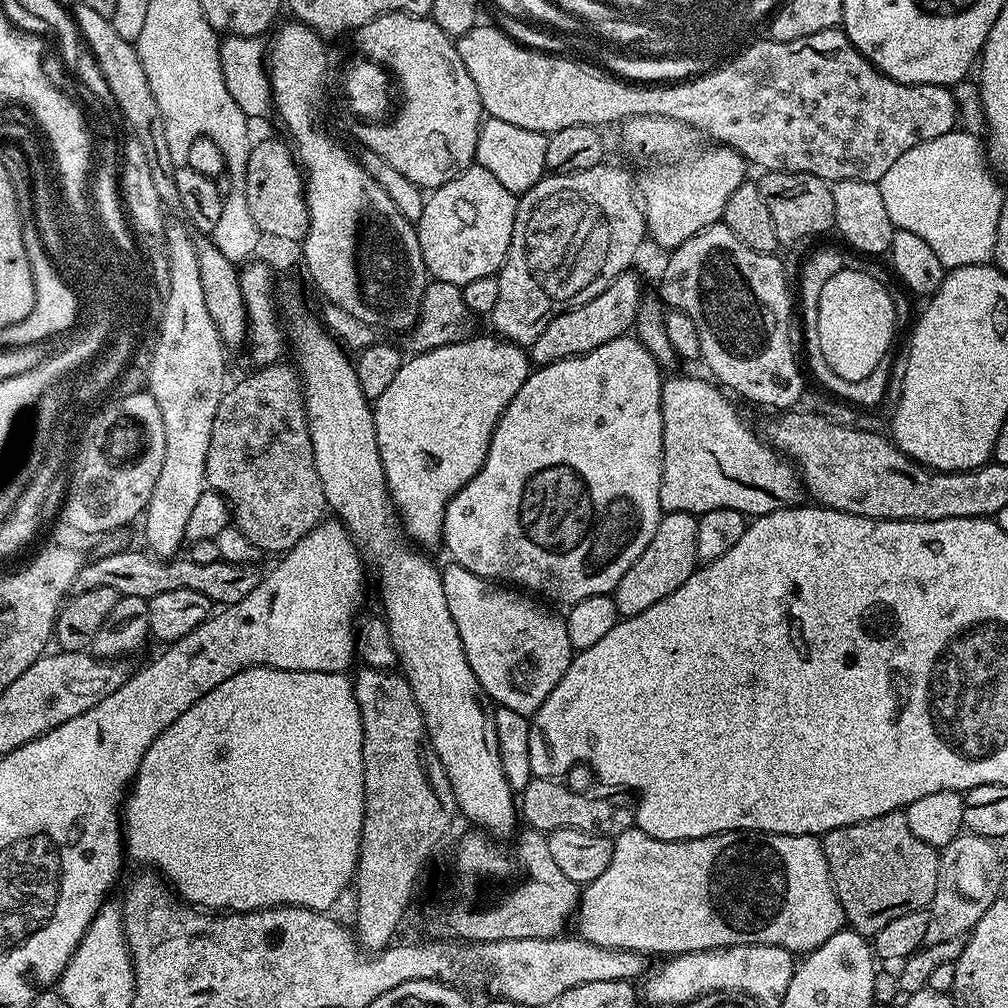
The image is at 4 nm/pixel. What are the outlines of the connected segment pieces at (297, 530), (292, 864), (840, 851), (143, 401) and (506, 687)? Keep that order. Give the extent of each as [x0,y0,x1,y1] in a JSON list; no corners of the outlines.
[[204,362,326,554],[122,666,364,914],[822,811,940,937],[62,390,166,534],[440,562,574,717]]

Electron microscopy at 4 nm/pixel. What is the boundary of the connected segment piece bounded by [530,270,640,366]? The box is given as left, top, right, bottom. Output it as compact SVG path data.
M625 270L612 285L602 290L602 294L598 294L598 298L590 298L590 302L578 304L570 311L555 316L550 326L546 326L546 330L542 330L542 334L538 334L538 338L531 344L531 363L543 366L559 360L569 360L572 356L584 356L598 346L625 335L633 327L640 305L638 280L634 273Z

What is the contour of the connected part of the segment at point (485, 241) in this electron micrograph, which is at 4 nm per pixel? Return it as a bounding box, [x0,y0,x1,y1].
[414,166,517,285]

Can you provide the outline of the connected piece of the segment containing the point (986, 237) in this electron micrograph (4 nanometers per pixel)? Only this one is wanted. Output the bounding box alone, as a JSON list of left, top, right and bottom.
[878,130,1006,270]

